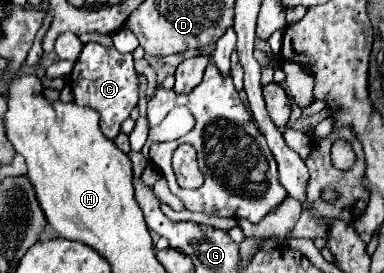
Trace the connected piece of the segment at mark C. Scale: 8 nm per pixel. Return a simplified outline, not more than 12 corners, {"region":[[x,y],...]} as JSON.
{"region":[[87,42],[71,72],[77,106],[113,140],[137,107],[131,54]]}

